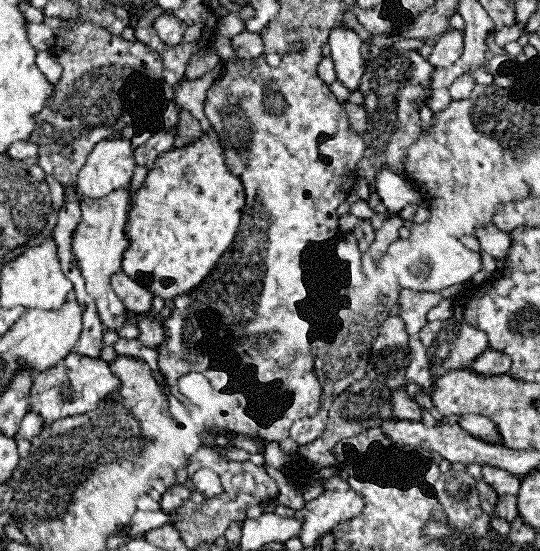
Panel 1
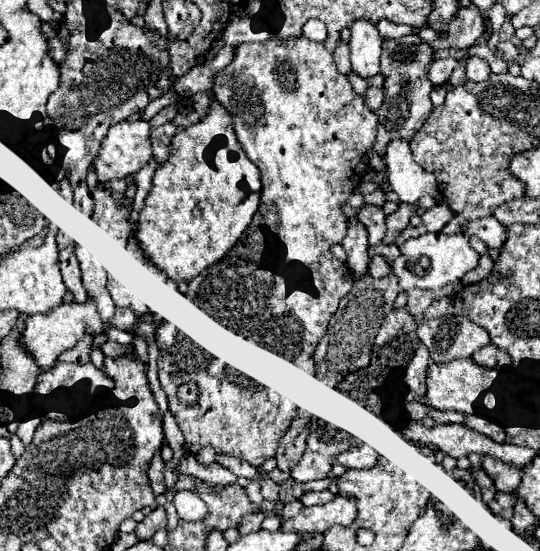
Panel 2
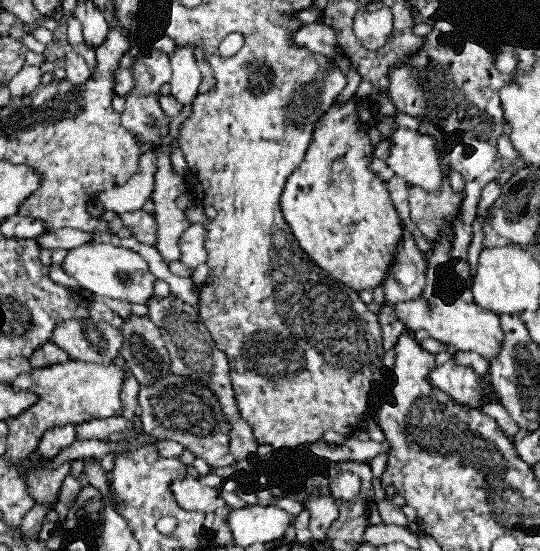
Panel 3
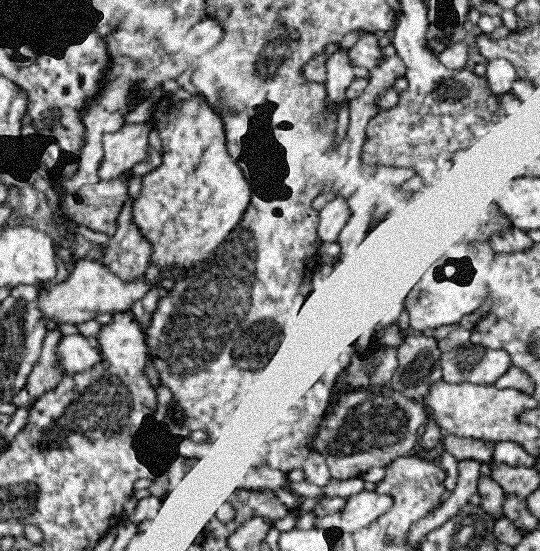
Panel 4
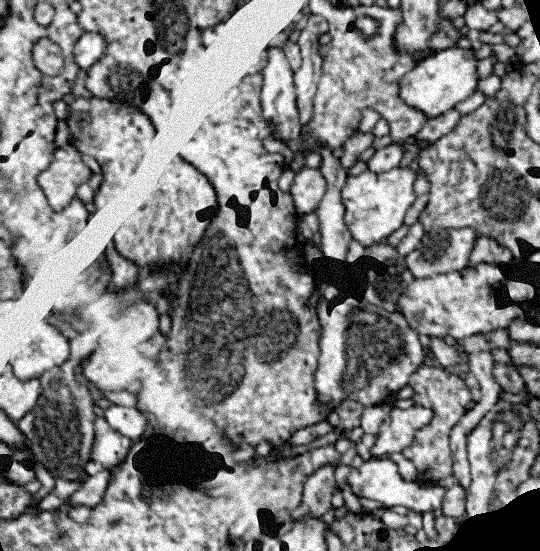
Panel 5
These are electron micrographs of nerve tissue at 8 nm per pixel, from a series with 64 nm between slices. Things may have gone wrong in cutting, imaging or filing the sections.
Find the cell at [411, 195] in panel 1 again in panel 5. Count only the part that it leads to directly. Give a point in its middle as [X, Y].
[370, 119]

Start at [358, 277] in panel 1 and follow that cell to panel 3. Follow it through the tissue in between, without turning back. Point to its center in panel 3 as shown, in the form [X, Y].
[192, 243]

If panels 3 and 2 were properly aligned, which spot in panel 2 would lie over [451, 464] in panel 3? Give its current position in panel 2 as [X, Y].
[83, 471]

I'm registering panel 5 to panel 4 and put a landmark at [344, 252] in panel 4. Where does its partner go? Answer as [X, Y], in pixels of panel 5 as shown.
[330, 220]

